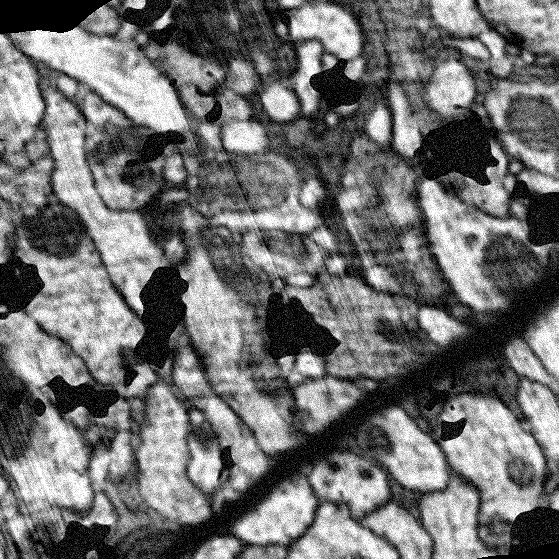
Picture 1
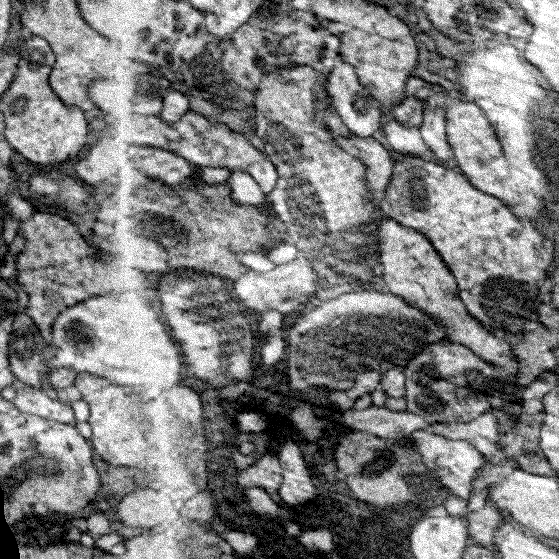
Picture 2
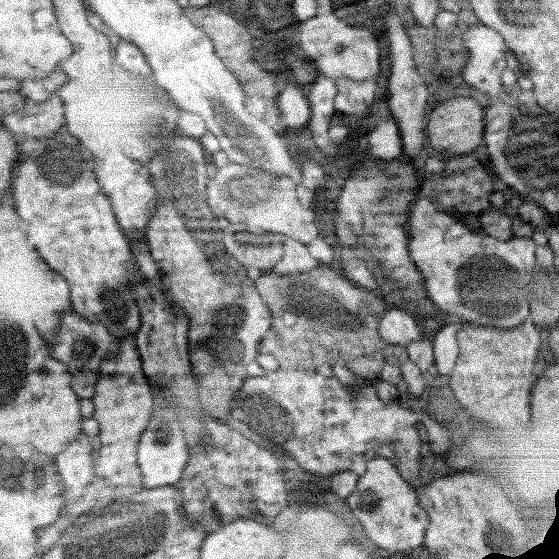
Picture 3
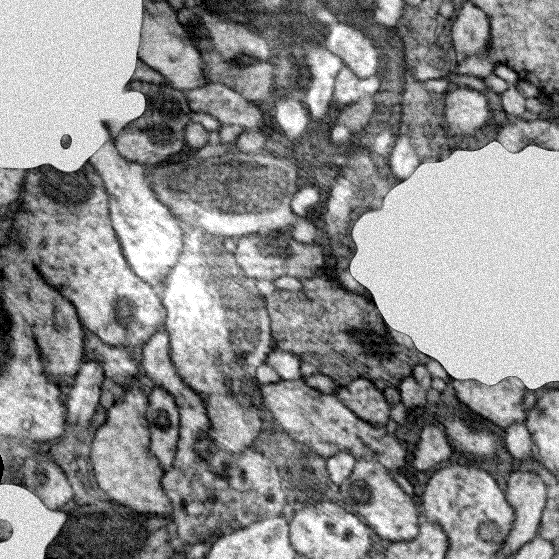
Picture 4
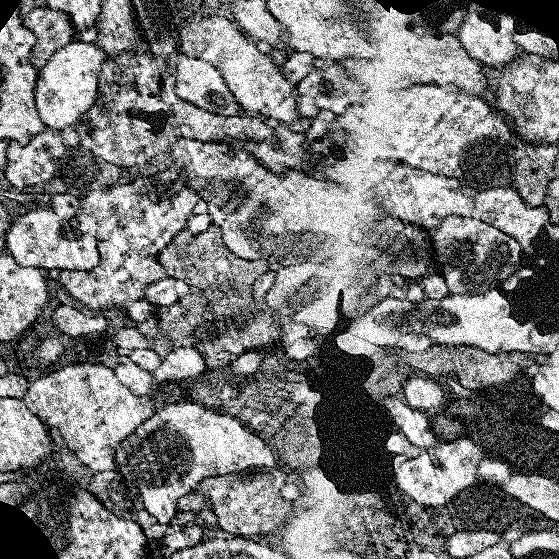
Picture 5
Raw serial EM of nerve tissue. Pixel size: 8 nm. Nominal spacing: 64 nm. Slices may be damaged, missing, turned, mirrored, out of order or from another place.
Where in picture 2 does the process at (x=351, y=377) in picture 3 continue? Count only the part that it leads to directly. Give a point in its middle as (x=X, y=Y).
(x=159, y=163)

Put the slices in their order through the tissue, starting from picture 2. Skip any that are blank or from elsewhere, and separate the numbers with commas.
2, 4, 1, 5, 3

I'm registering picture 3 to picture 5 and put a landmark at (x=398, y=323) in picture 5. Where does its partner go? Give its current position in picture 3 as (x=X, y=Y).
(x=244, y=133)

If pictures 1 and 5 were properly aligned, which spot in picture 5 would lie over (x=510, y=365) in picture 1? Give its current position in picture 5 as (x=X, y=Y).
(x=17, y=371)

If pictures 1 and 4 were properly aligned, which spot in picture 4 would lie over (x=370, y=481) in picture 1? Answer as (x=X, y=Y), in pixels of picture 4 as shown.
(x=348, y=533)

